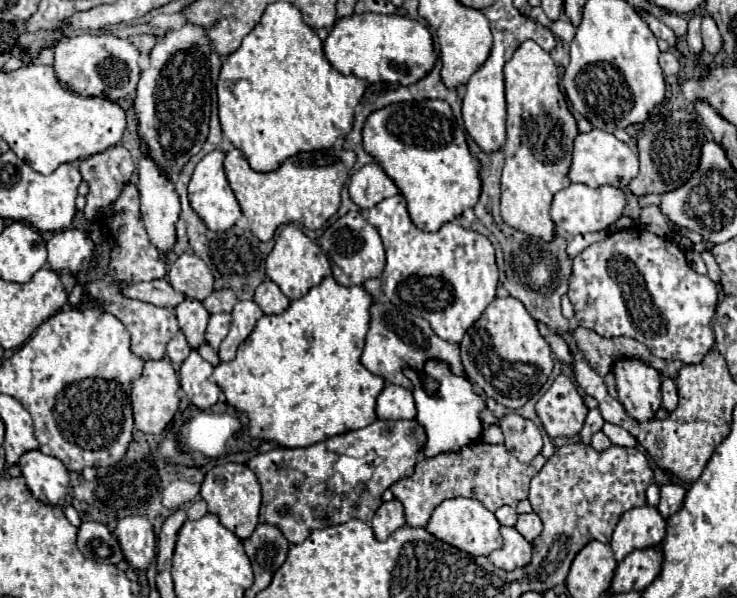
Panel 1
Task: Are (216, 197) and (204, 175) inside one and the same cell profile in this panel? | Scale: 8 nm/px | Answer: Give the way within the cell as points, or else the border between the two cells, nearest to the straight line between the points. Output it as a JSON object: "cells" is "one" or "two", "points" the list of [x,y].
{"cells":"one","points":[[210,186]]}

